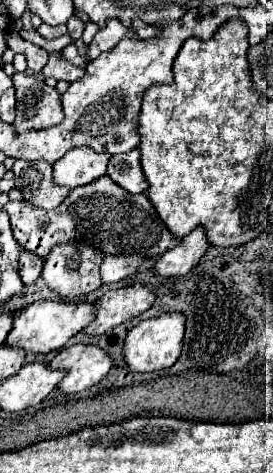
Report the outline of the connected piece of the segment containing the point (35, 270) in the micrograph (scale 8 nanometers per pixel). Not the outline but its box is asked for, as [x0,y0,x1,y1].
[19,251,43,285]

